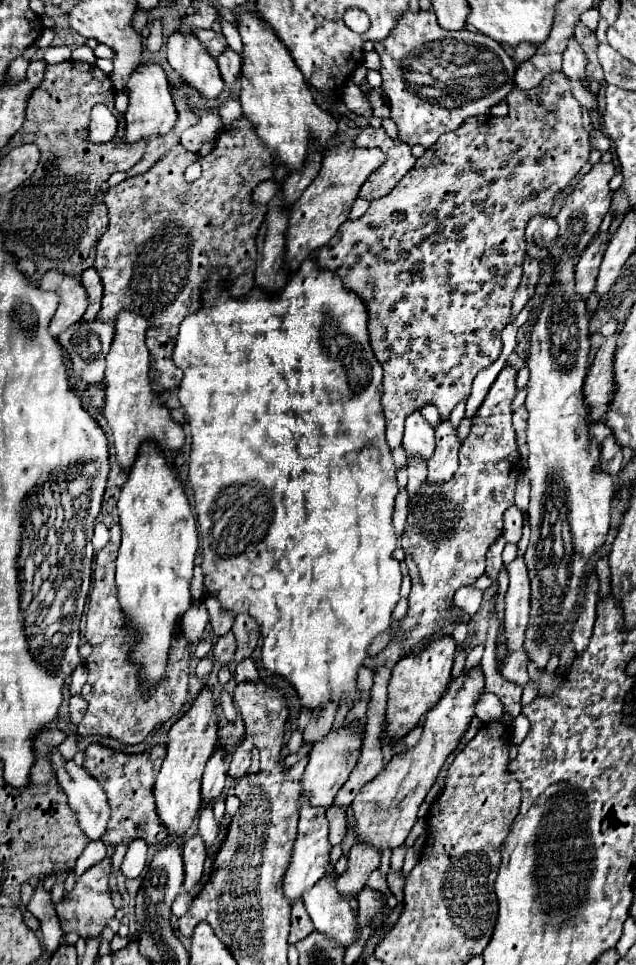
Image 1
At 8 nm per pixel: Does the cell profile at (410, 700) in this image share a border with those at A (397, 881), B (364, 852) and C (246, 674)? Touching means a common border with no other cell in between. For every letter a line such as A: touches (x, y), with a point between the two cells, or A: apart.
A: apart
B: apart
C: apart

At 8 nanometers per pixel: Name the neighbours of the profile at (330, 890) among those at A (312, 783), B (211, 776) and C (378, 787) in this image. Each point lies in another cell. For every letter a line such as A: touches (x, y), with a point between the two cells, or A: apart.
A: apart
B: apart
C: apart

